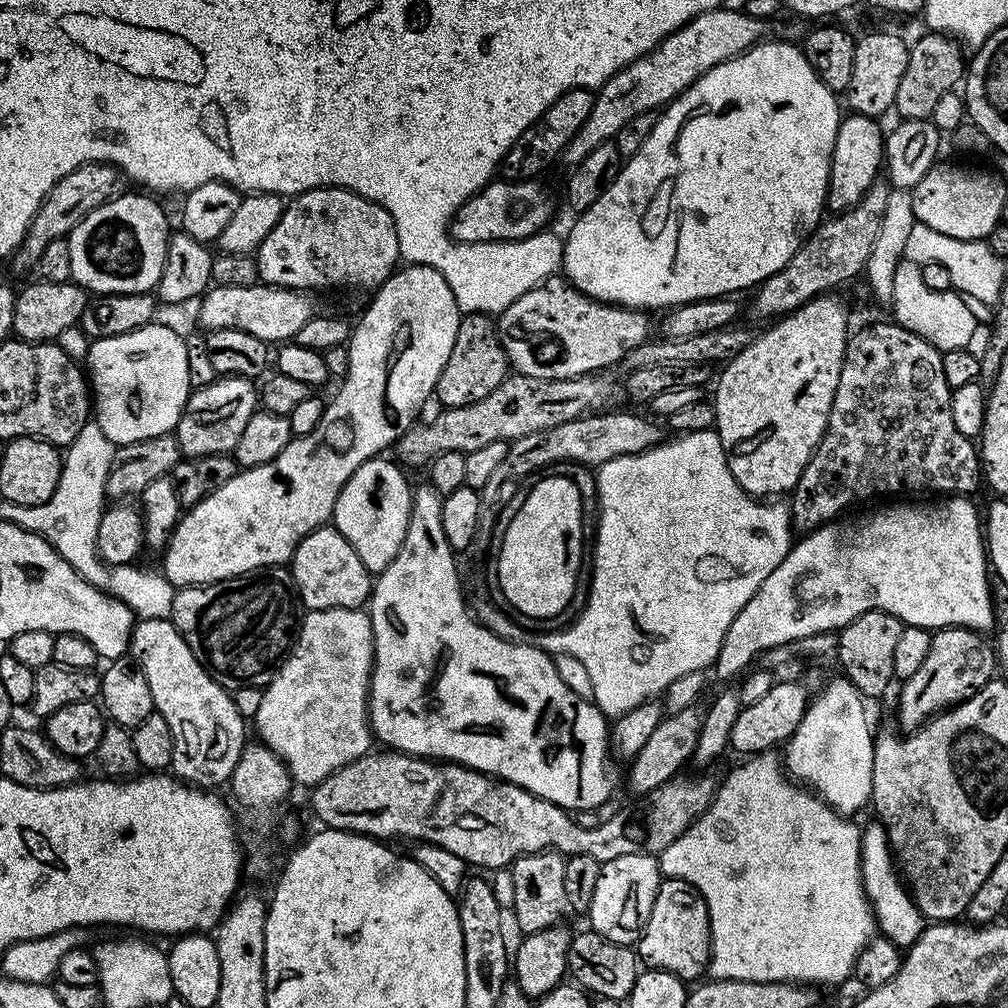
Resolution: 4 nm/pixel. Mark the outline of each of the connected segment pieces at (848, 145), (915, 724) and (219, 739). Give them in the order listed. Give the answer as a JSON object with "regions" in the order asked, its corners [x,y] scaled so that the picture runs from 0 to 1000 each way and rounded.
{"regions":[[[[841,113],[834,118],[831,125],[831,133],[827,141],[827,153],[823,165],[823,177],[821,178],[820,205],[826,211],[840,210],[845,203],[849,202],[858,192],[862,185],[874,174],[877,161],[877,137],[878,128],[873,128],[874,120],[864,115],[850,115]]],[[[935,623],[926,630],[923,649],[919,649],[914,663],[892,680],[893,695],[889,698],[889,710],[898,727],[914,722],[938,702],[962,693],[985,675],[990,667],[988,644],[976,634],[973,628],[962,623]]],[[[170,614],[139,615],[131,624],[129,651],[143,666],[143,672],[149,681],[152,703],[158,706],[161,712],[165,712],[171,725],[173,748],[170,765],[184,778],[197,780],[203,784],[213,783],[213,778],[225,779],[230,773],[232,760],[236,760],[244,737],[244,714],[236,708],[227,684],[222,684],[225,682],[199,659],[198,654],[188,645],[188,641],[185,641],[181,629],[175,626]]]]}

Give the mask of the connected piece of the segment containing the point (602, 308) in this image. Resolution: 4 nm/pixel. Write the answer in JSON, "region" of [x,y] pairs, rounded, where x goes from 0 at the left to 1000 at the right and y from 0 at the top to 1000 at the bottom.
{"region":[[[553,272],[522,288],[518,296],[506,300],[506,304],[502,304],[502,308],[495,311],[492,326],[509,370],[526,375],[561,377],[570,373],[598,370],[603,367],[599,365],[613,360],[618,353],[625,352],[643,333],[643,317],[639,313],[642,313],[638,309],[629,306],[588,298],[563,281],[559,273]]]}

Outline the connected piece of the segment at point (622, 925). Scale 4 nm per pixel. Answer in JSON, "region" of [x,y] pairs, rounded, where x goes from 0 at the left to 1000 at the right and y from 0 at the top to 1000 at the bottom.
{"region":[[[620,847],[595,858],[593,880],[589,883],[589,895],[585,895],[581,906],[587,912],[586,924],[592,925],[610,937],[630,938],[639,926],[645,903],[649,903],[649,891],[655,881],[657,866],[651,849]]]}

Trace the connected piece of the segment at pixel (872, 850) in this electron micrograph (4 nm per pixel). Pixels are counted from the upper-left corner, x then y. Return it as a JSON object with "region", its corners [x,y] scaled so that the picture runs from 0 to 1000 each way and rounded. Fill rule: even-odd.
{"region":[[[865,815],[862,821],[858,820],[853,826],[853,866],[857,886],[865,898],[865,907],[871,914],[872,924],[890,938],[908,937],[919,920],[919,914],[891,868],[885,842],[881,840],[881,829],[872,815]]]}

